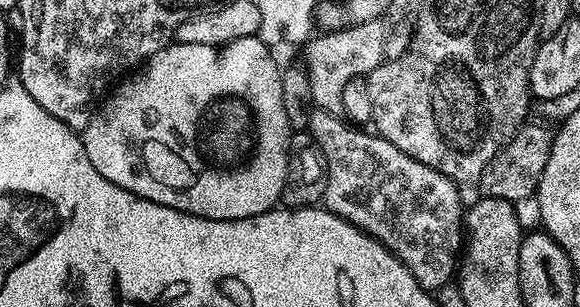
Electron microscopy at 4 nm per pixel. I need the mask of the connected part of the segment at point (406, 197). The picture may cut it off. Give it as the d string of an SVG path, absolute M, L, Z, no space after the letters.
M315 108L308 129L326 156L325 208L375 237L385 249L392 251L392 255L412 271L420 287L437 291L451 284L464 249L464 202L457 187L444 174L404 155L404 151L378 136L377 132L367 131L337 113Z

